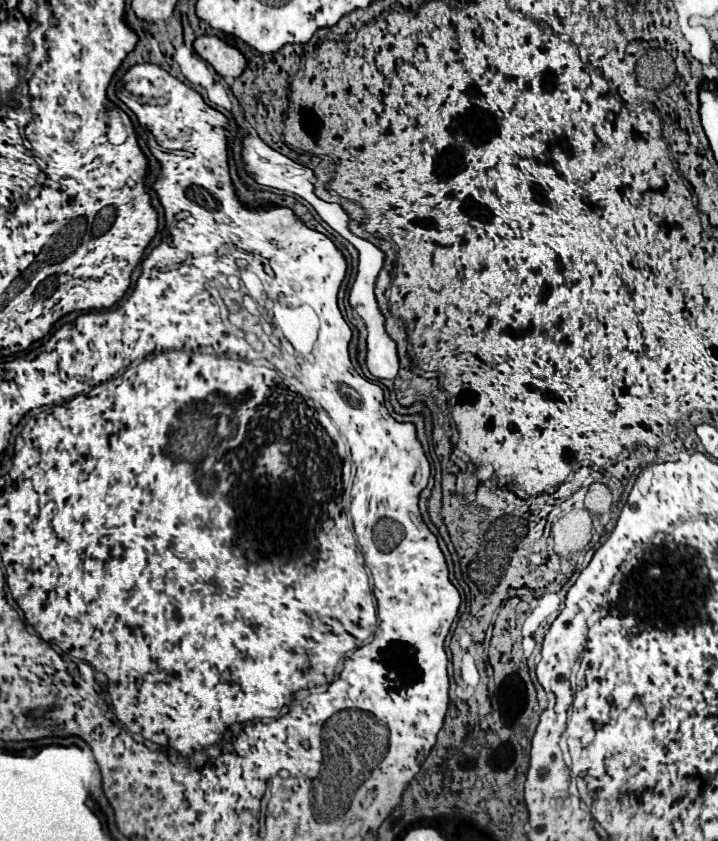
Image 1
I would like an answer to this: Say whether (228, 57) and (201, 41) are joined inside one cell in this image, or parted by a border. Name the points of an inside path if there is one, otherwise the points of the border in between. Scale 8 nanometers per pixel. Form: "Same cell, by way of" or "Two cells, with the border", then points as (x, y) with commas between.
Same cell, by way of (214, 48)

